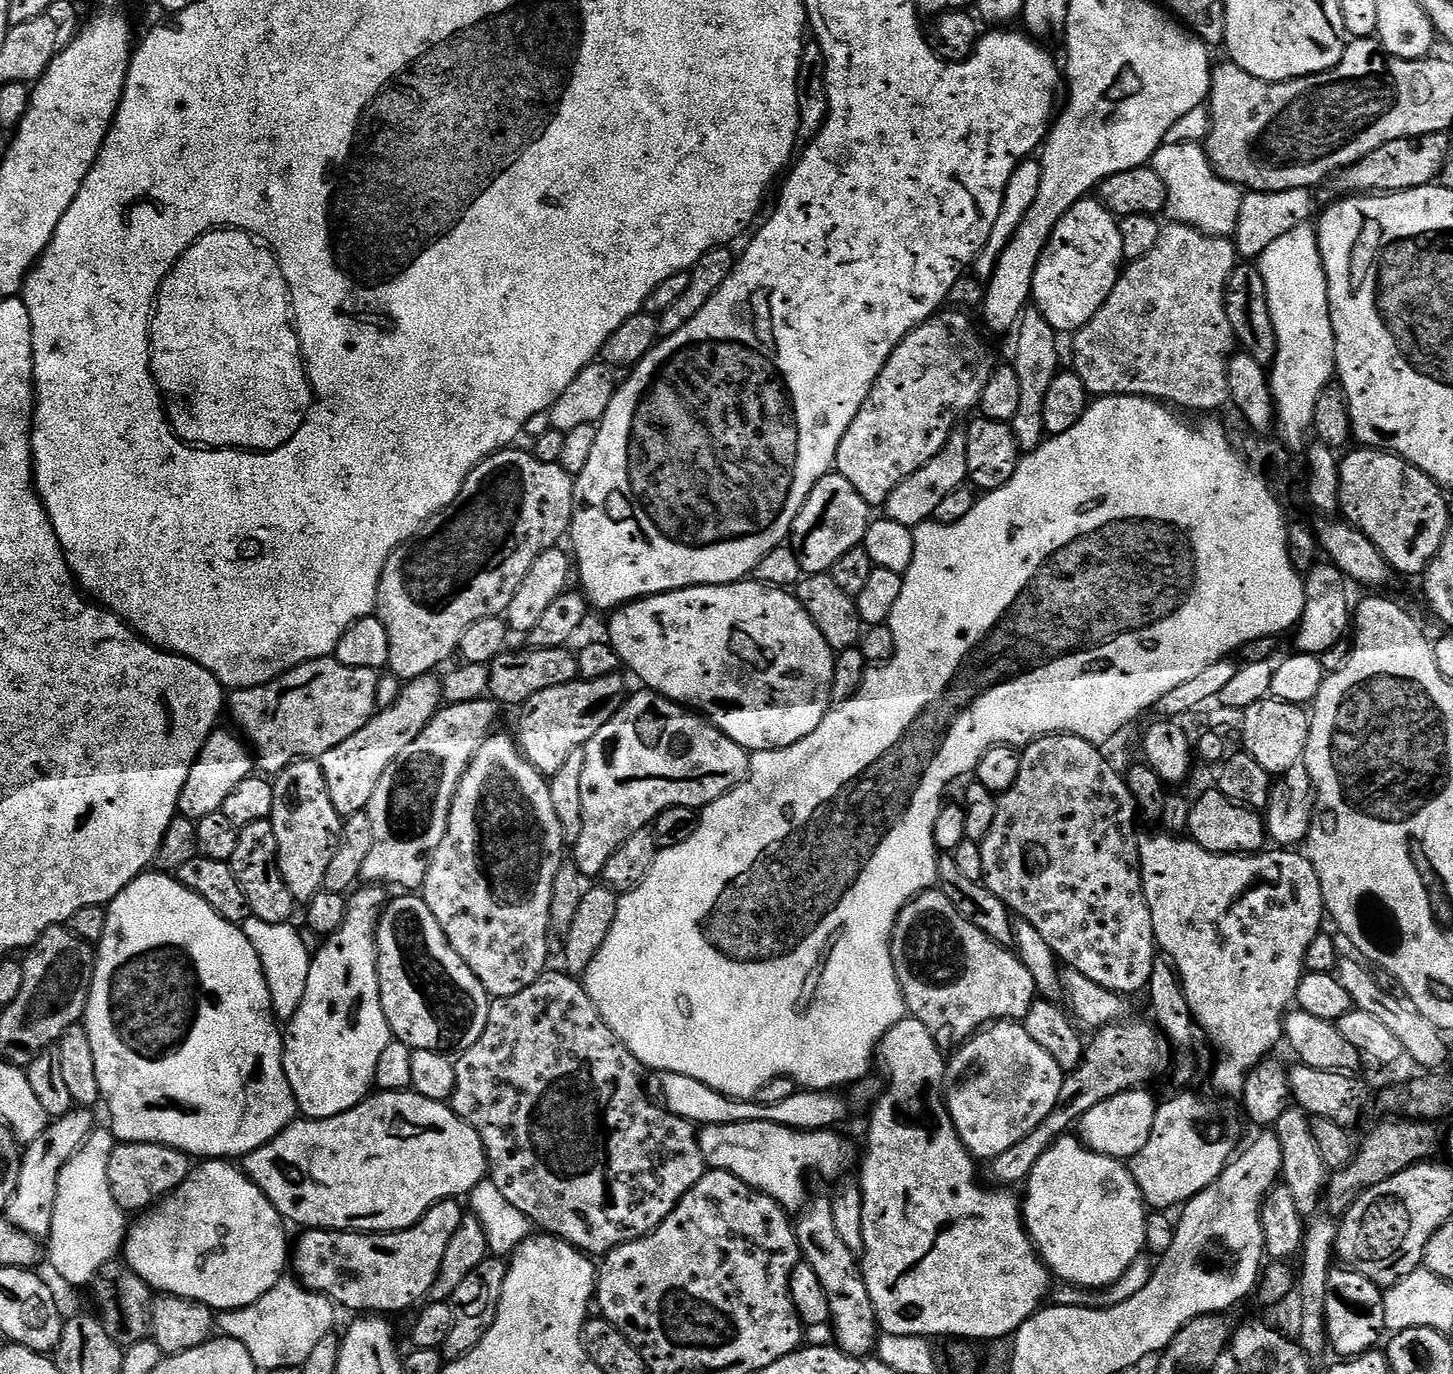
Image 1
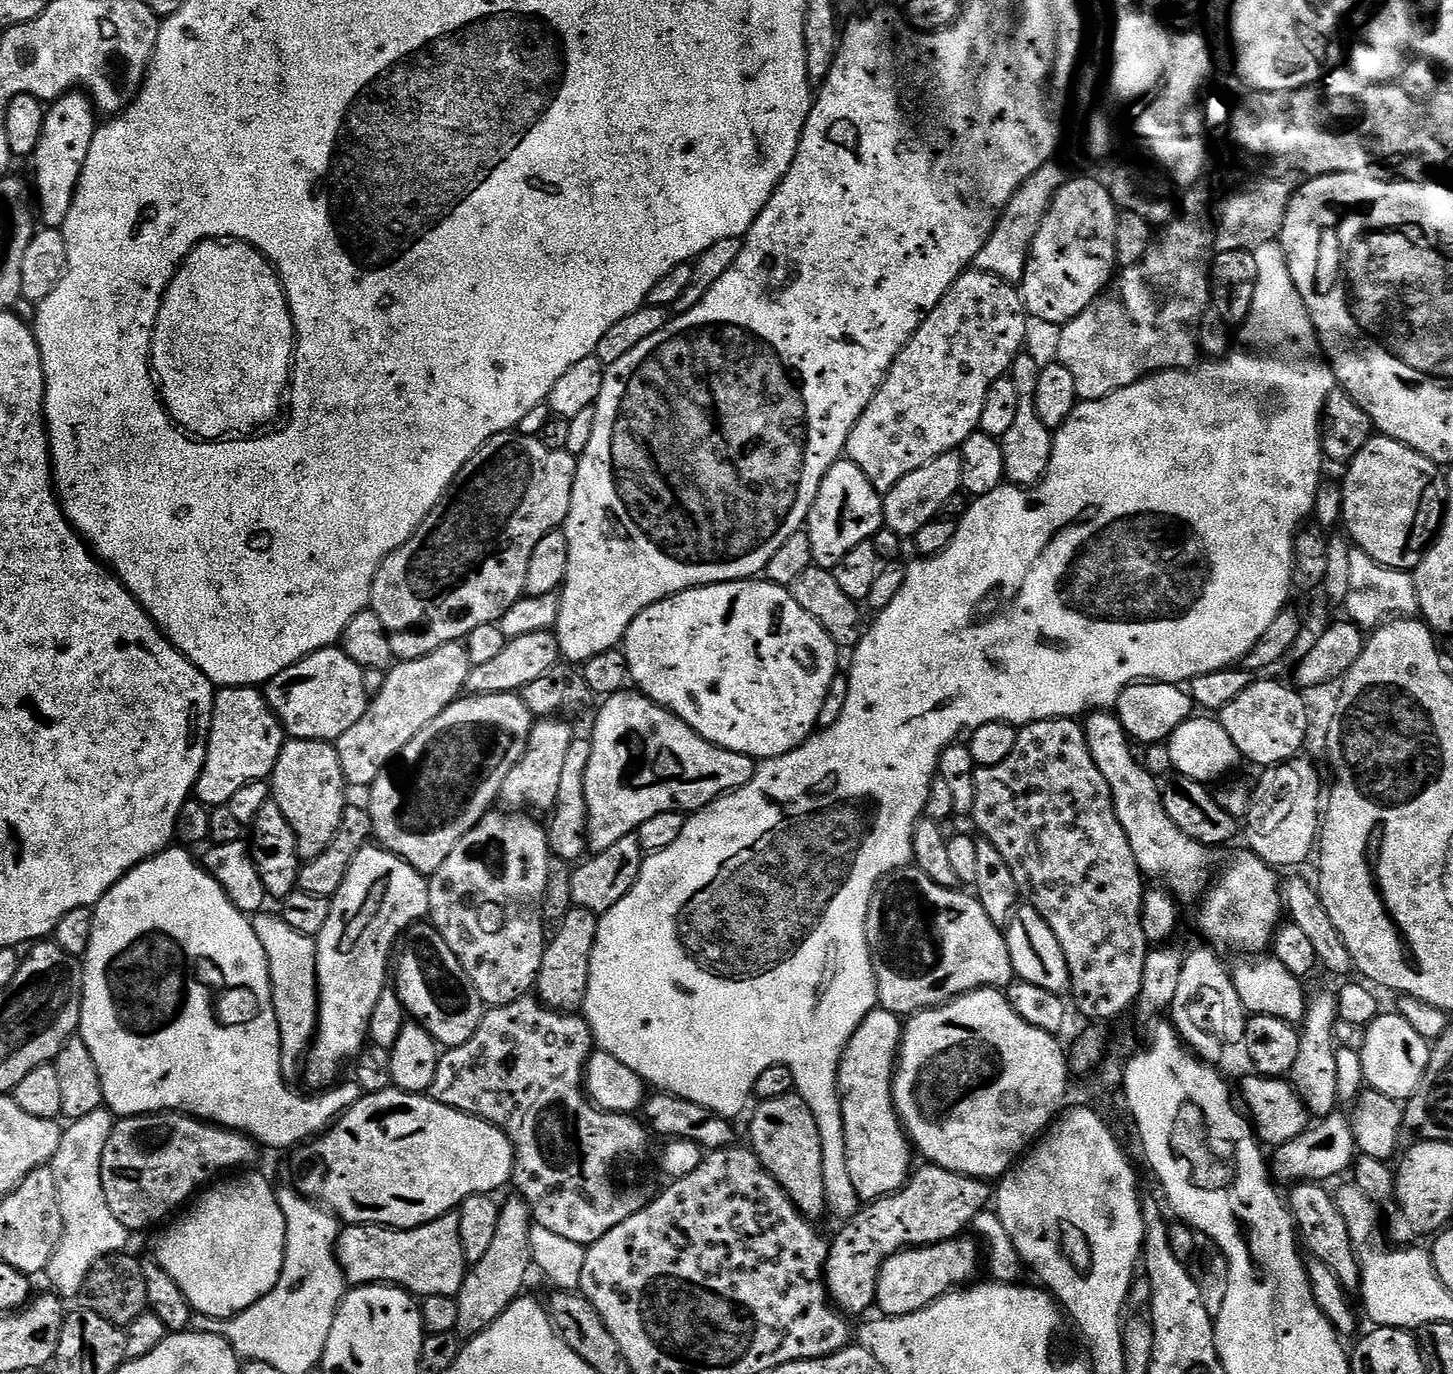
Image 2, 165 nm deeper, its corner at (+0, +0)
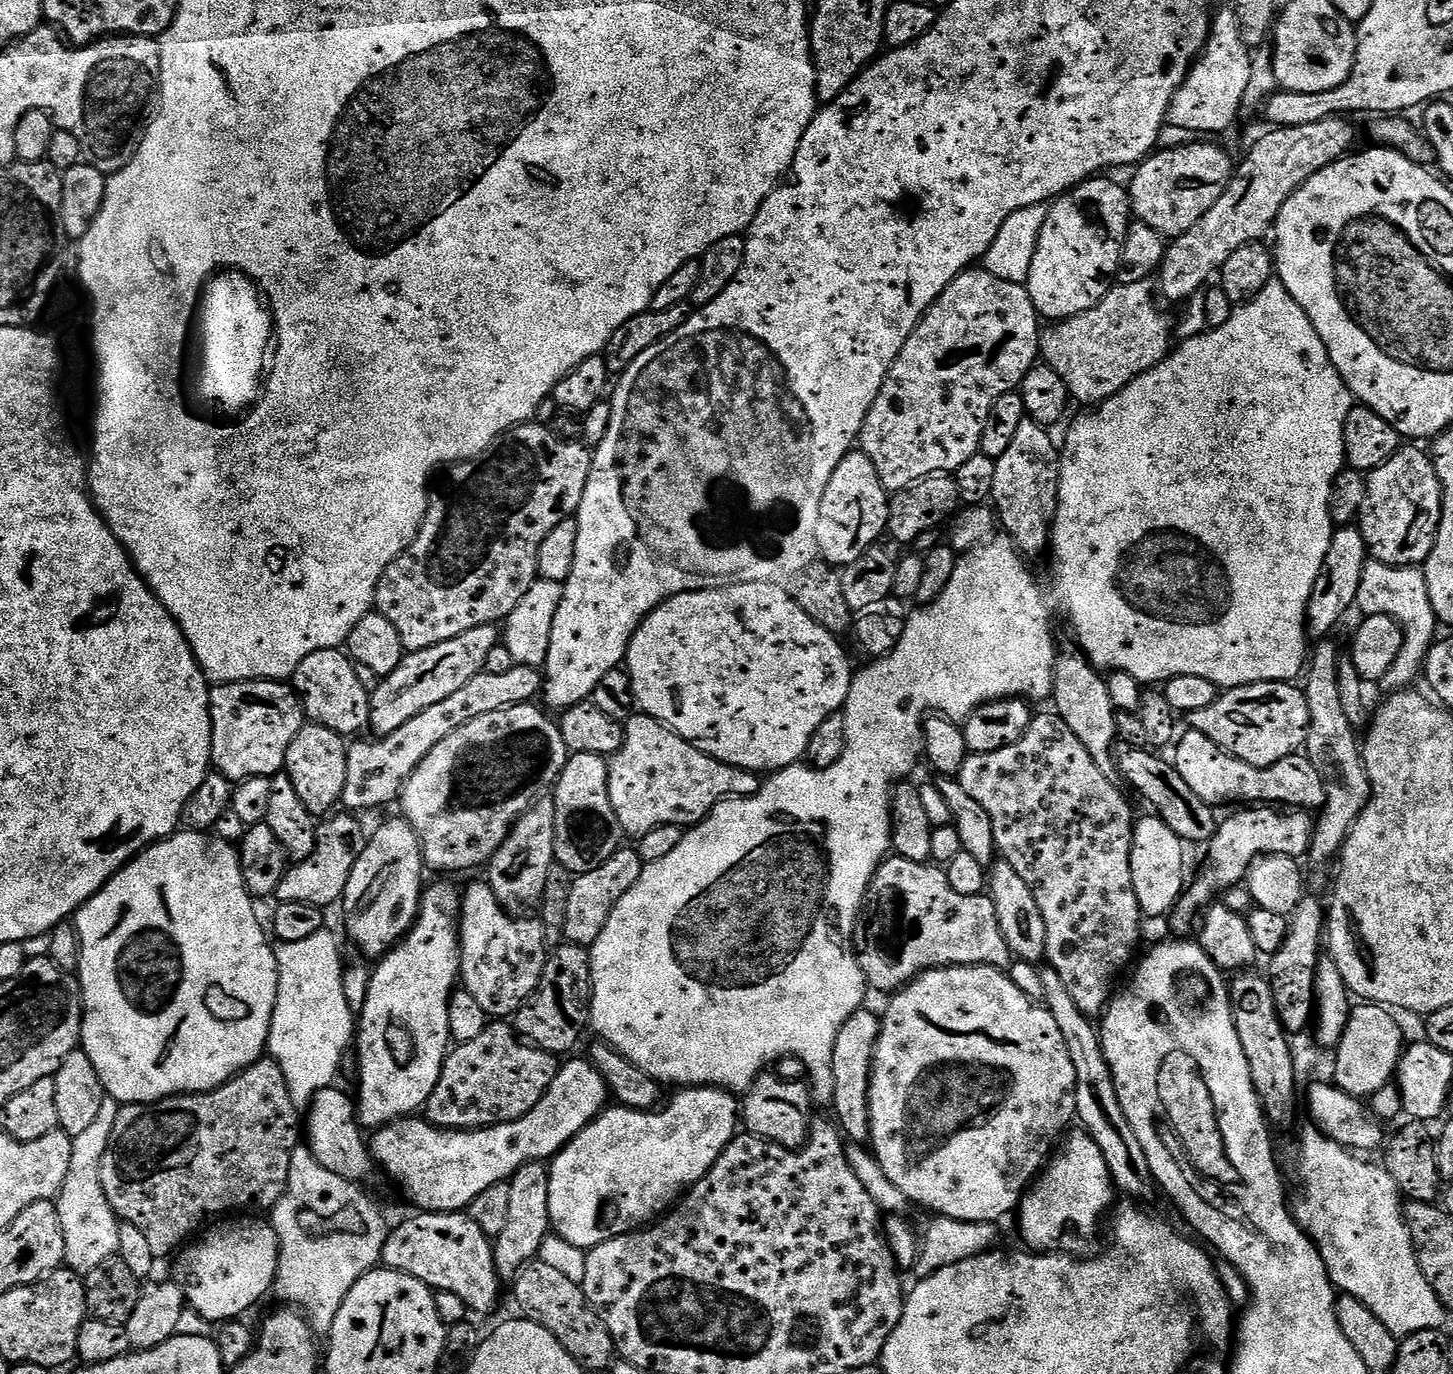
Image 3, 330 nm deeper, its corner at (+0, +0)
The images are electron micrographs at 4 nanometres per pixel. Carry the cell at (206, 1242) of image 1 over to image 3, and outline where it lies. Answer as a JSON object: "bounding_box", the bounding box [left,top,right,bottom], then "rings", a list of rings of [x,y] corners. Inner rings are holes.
{"bounding_box":[174,1220,280,1320],"rings":[[[236,1220],[233,1224],[211,1228],[199,1237],[197,1244],[189,1243],[175,1257],[174,1283],[184,1291],[187,1307],[204,1320],[234,1320],[243,1317],[243,1312],[250,1311],[267,1292],[273,1291],[280,1261],[280,1240],[271,1223],[264,1221],[263,1224],[260,1220]]]}

